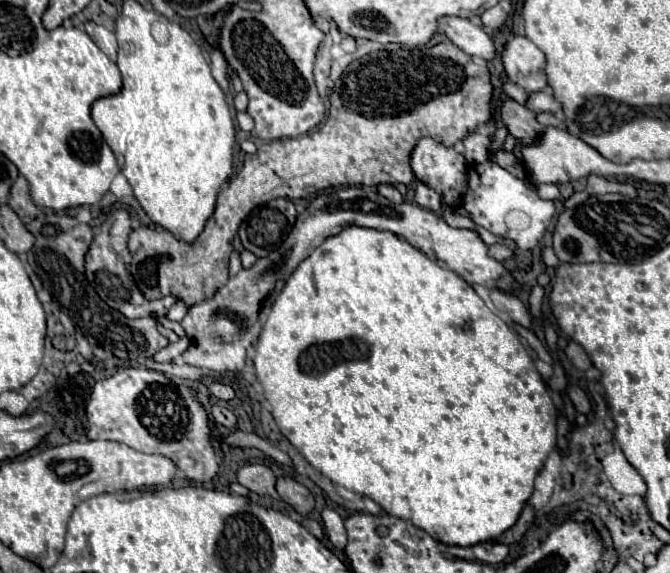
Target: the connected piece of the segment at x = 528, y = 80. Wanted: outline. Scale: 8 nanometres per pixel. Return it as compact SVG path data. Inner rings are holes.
M513 36L503 50L503 66L511 82L531 92L547 88L545 54L525 36Z

